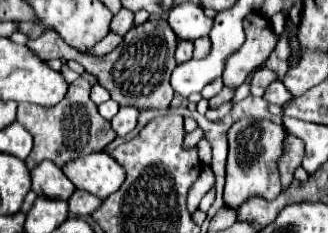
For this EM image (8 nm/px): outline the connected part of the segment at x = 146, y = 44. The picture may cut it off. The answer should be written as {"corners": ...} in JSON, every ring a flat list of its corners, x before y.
{"corners":[[148,19,144,25,132,27,122,39,122,43,104,57,82,55,80,51,60,41,60,37,54,31,46,31,40,39,30,41,30,49,44,61,46,59,80,61,86,73,94,75,98,83,110,91,112,99,118,105,130,105,136,109,168,109,174,97,174,91,170,87,170,75,172,75,172,69,176,67,176,61,174,61,176,45,178,45,178,39,172,27,168,25,168,19]]}

